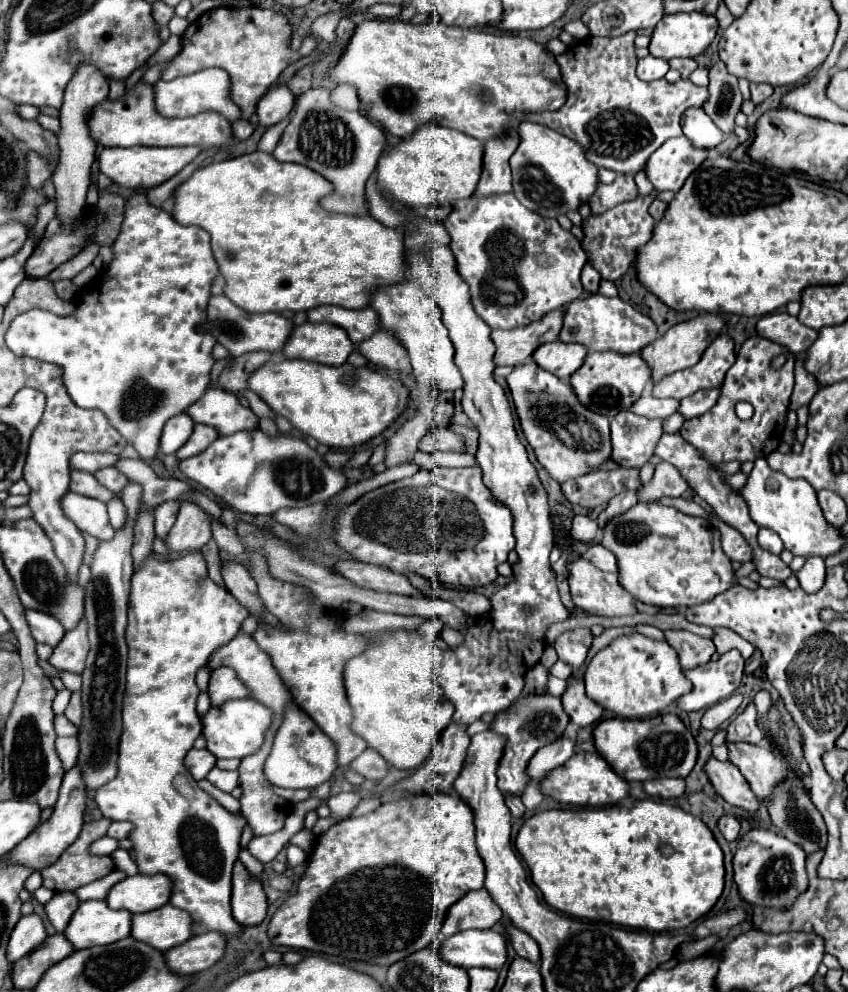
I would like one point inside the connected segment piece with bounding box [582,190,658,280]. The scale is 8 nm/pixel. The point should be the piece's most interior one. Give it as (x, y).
(610, 240)

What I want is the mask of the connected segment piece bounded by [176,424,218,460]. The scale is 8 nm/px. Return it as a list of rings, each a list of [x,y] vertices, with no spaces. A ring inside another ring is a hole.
[[[194,424],[194,432],[192,432],[192,436],[188,438],[188,442],[186,442],[184,446],[178,448],[176,456],[178,456],[180,460],[184,460],[184,458],[188,458],[188,456],[196,456],[196,454],[204,452],[206,446],[208,446],[210,442],[214,442],[216,436],[218,436],[216,428],[206,426],[206,424]]]

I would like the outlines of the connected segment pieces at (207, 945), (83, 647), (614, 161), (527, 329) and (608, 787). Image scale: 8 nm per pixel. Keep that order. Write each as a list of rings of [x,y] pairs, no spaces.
[[[220,932],[192,936],[184,944],[166,952],[168,966],[182,976],[212,968],[226,952],[226,940]]]
[[[82,618],[76,628],[68,630],[68,632],[64,634],[64,638],[58,642],[58,646],[54,648],[54,652],[52,652],[52,656],[48,658],[48,662],[50,662],[54,668],[82,674],[88,652],[90,652],[88,626],[86,626],[86,618]]]
[[[626,32],[618,38],[598,38],[590,36],[586,40],[580,40],[578,44],[570,46],[564,54],[556,56],[556,62],[560,66],[562,82],[566,84],[566,104],[560,110],[554,112],[514,112],[512,116],[516,120],[530,120],[530,122],[540,122],[572,140],[576,140],[584,152],[586,158],[598,166],[598,168],[608,168],[618,174],[636,174],[640,172],[648,156],[658,150],[668,138],[682,136],[682,126],[680,118],[682,112],[688,110],[690,106],[702,106],[704,98],[708,98],[708,90],[700,88],[688,80],[680,82],[666,82],[656,80],[656,82],[644,82],[636,76],[636,52],[634,52],[634,38],[636,32]]]
[[[564,308],[548,314],[540,322],[532,322],[532,326],[518,326],[516,330],[492,330],[490,338],[496,346],[494,364],[496,366],[520,366],[524,364],[532,352],[546,342],[554,342],[560,332]]]
[[[576,752],[564,766],[556,768],[552,776],[542,782],[542,792],[560,804],[568,806],[608,806],[618,804],[628,796],[630,784],[620,778],[598,752]]]

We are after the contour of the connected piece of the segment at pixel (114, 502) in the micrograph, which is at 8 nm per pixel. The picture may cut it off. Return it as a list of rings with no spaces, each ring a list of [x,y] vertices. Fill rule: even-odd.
[[[118,496],[108,502],[108,514],[110,514],[110,524],[112,524],[112,528],[118,530],[120,526],[124,526],[124,504],[120,502]]]

